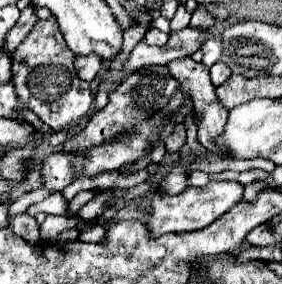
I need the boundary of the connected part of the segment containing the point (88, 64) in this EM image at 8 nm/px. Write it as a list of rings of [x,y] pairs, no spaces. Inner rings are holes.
[[[87,54],[87,56],[75,56],[73,60],[75,64],[75,72],[79,74],[81,80],[85,82],[93,82],[101,70],[101,60],[97,58],[97,54]]]

